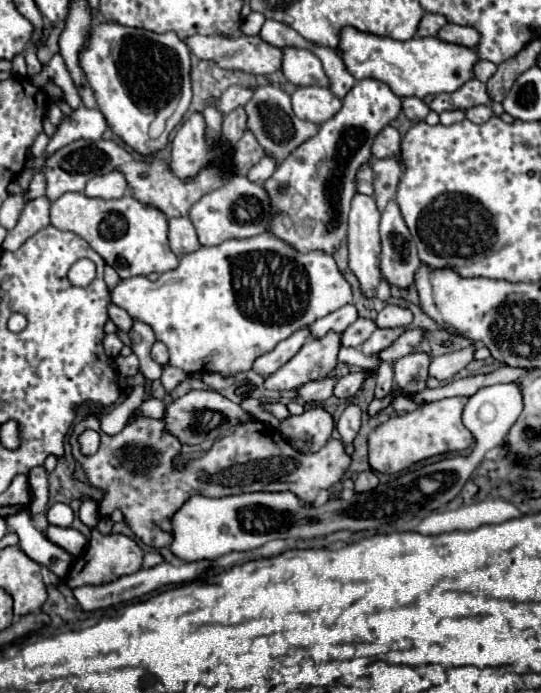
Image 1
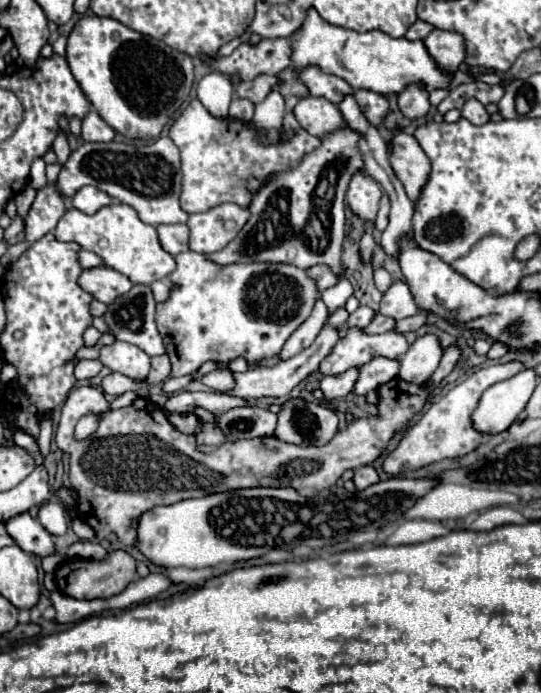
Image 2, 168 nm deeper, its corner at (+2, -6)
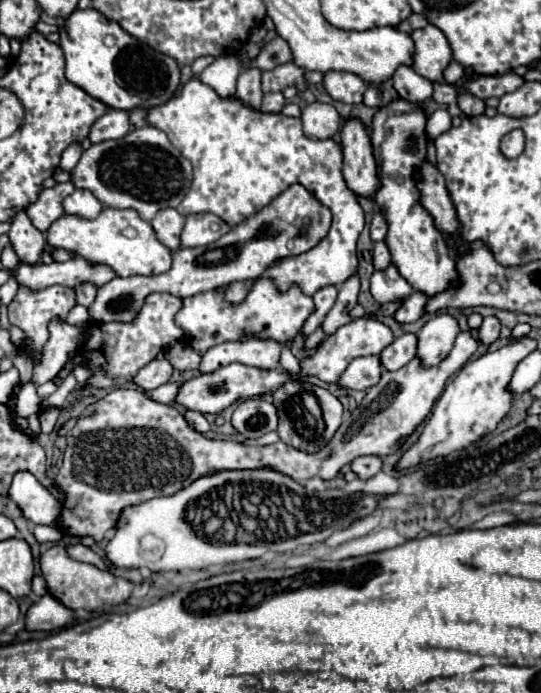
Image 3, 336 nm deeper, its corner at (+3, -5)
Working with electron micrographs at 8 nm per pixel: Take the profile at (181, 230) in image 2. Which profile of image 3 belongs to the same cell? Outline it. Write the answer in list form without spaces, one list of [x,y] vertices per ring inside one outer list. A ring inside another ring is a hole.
[[[166,208],[166,210],[160,210],[150,224],[152,224],[158,240],[166,248],[170,248],[172,252],[176,248],[180,248],[180,234],[184,230],[184,216],[182,214],[178,214],[172,208]]]

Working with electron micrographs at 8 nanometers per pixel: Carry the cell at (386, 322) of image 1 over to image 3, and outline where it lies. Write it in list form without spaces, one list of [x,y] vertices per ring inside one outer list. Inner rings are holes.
[[[396,266],[382,272],[374,272],[370,278],[370,290],[376,302],[388,304],[388,302],[402,302],[412,294],[412,286],[400,276]]]

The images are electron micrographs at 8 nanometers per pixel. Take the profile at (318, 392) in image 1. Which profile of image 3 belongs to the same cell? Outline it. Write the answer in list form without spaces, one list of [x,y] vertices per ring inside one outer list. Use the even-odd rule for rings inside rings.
[[[378,356],[356,358],[340,376],[338,386],[348,390],[368,390],[380,380],[380,374],[382,374],[382,364]]]

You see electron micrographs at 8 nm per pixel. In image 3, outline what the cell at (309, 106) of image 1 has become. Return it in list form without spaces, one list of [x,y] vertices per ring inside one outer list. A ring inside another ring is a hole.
[[[312,102],[302,110],[302,126],[308,138],[332,138],[340,130],[340,114],[332,104]]]

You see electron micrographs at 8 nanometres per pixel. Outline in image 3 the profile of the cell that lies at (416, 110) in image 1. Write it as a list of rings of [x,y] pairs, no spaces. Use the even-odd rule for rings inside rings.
[[[400,66],[392,78],[398,96],[412,104],[422,104],[432,96],[432,82],[414,72],[414,68]]]

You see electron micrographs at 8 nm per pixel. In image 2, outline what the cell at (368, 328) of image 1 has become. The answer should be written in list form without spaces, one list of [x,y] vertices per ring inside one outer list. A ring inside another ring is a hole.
[[[377,313],[373,323],[369,327],[365,327],[365,331],[369,331],[369,333],[385,333],[385,331],[395,329],[395,325],[397,325],[397,321],[393,317],[385,317],[385,315]]]

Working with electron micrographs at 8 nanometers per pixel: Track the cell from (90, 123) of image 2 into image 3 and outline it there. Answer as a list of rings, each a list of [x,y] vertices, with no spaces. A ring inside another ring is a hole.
[[[110,110],[92,124],[88,138],[92,144],[96,144],[104,140],[122,138],[124,134],[128,134],[128,112]]]

